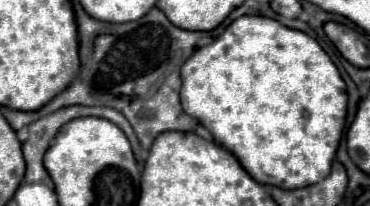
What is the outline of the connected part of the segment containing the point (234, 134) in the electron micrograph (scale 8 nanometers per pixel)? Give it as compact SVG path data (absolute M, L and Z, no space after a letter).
M240 16L238 20L234 20L228 30L216 38L212 44L198 48L184 64L182 64L182 90L180 90L180 100L182 100L182 108L186 110L186 114L190 114L192 118L196 118L212 136L214 140L224 146L228 152L232 152L242 168L260 184L270 184L270 186L278 186L284 190L294 190L294 188L304 188L310 184L316 184L320 180L324 180L330 174L332 160L336 156L342 132L344 132L344 124L346 124L346 84L338 72L338 68L334 66L334 62L330 60L330 56L322 50L322 46L310 38L308 34L300 32L300 30L292 30L286 28L284 24L272 20L272 18L264 18L264 16Z

